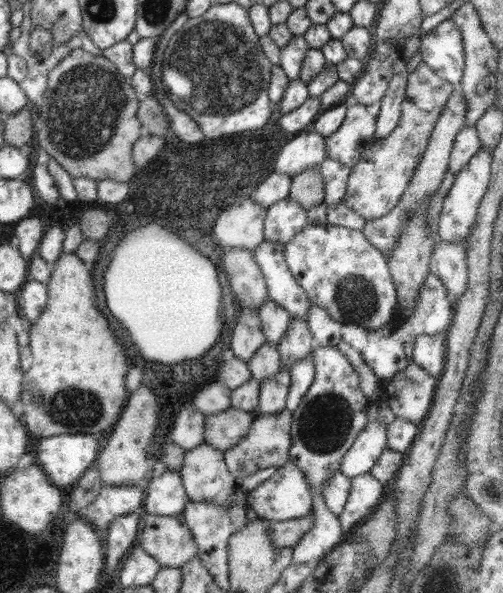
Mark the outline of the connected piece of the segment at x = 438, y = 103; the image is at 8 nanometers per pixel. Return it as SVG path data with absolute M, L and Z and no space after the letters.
M421 62L412 69L405 90L401 118L394 131L387 138L377 139L366 148L359 162L351 168L343 197L344 204L365 220L389 214L399 203L427 148L435 123L455 89L449 81L436 75L426 63Z

